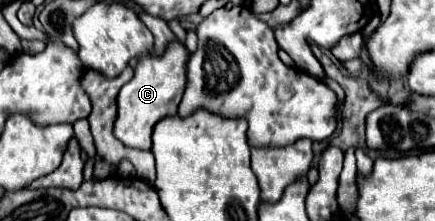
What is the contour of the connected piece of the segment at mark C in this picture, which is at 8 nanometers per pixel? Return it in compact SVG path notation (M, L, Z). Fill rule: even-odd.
M179 41L167 43L163 55L159 57L153 55L151 51L137 57L135 75L129 83L121 87L117 97L119 115L115 121L115 137L121 139L123 145L151 151L151 133L155 123L165 117L177 115L177 107L187 85L187 71L185 71L187 59L189 59L189 51Z

